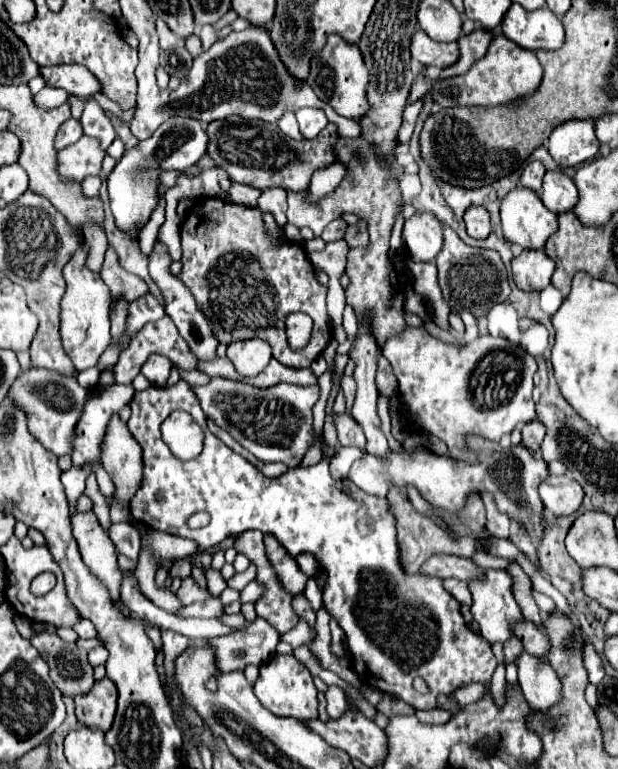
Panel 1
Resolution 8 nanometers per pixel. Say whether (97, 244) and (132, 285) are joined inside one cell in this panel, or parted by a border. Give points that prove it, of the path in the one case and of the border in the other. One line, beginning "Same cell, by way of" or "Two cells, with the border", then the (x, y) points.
Two cells, with the border (100, 274), (100, 270), (105, 258), (105, 253), (107, 252), (109, 246)

